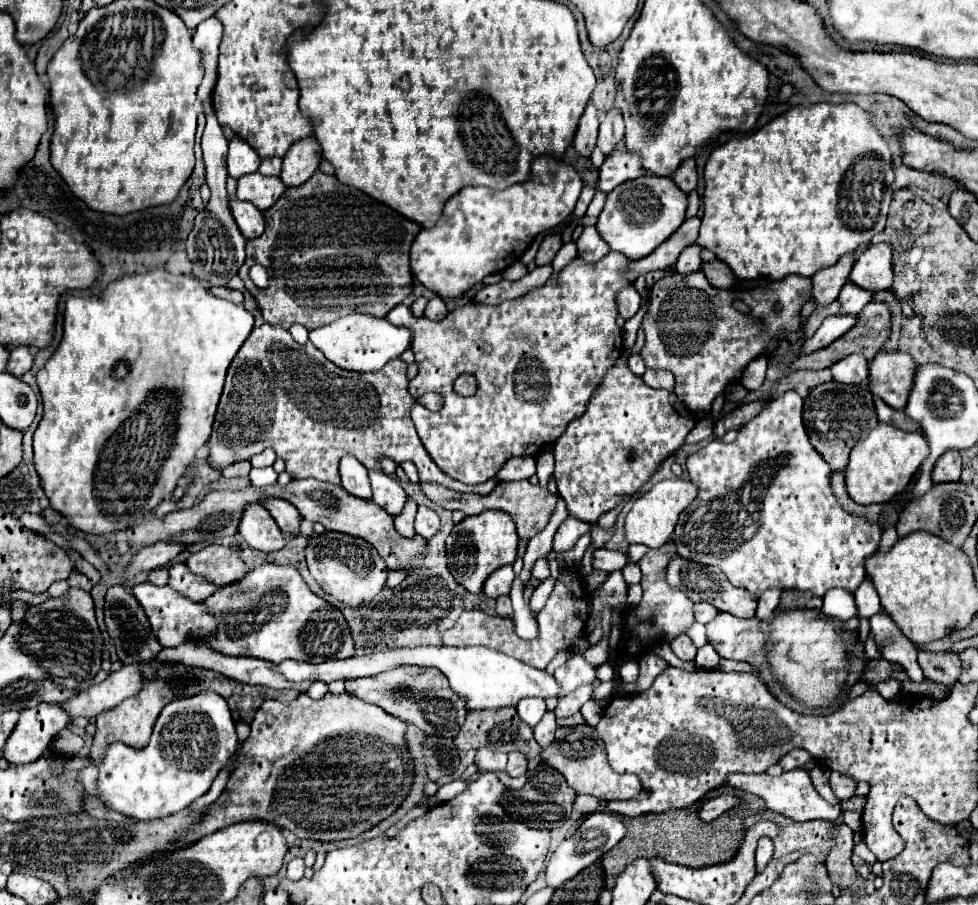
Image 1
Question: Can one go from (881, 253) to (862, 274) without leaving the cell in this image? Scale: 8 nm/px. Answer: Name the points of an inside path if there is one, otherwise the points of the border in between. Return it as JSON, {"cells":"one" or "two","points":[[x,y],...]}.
{"cells":"one","points":[[867,269]]}

